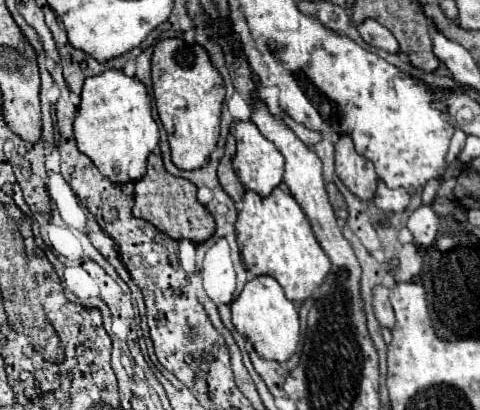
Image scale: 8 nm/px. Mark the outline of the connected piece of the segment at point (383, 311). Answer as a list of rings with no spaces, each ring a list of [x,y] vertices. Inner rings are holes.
[[[376,287],[374,289],[374,313],[376,313],[376,319],[380,321],[382,327],[388,327],[392,329],[396,319],[394,319],[394,309],[390,305],[390,291],[386,287]]]

